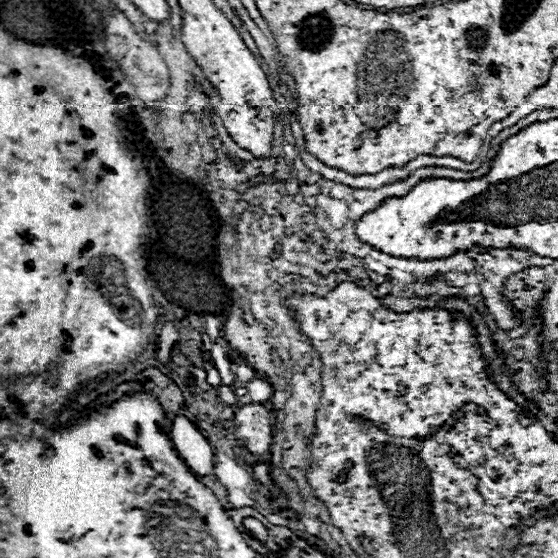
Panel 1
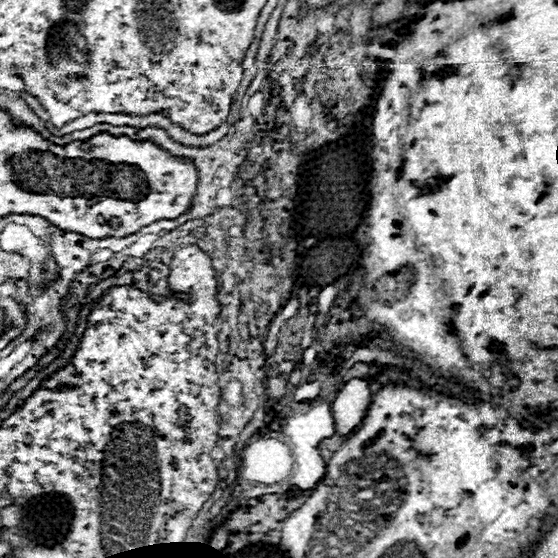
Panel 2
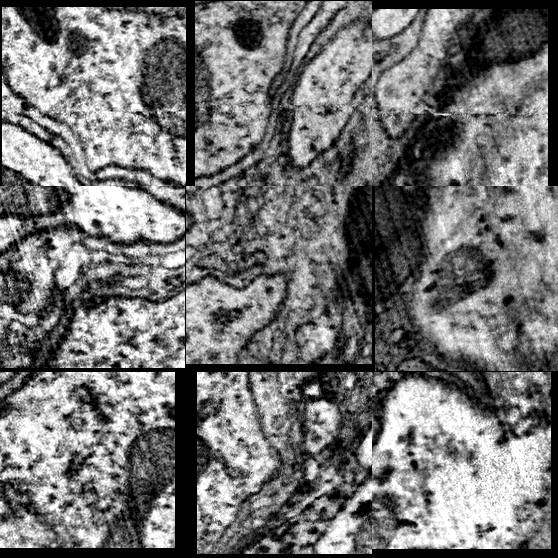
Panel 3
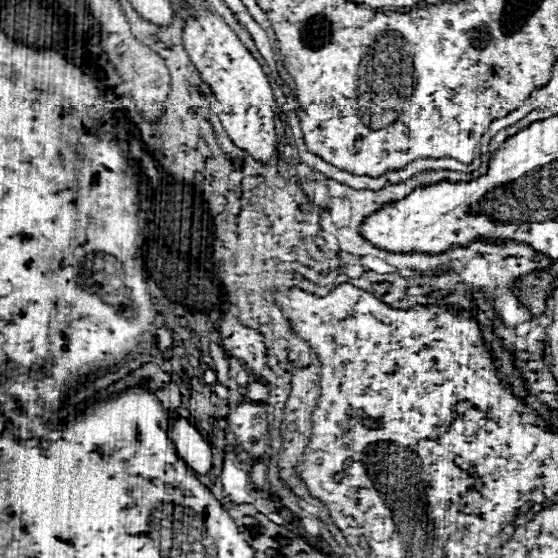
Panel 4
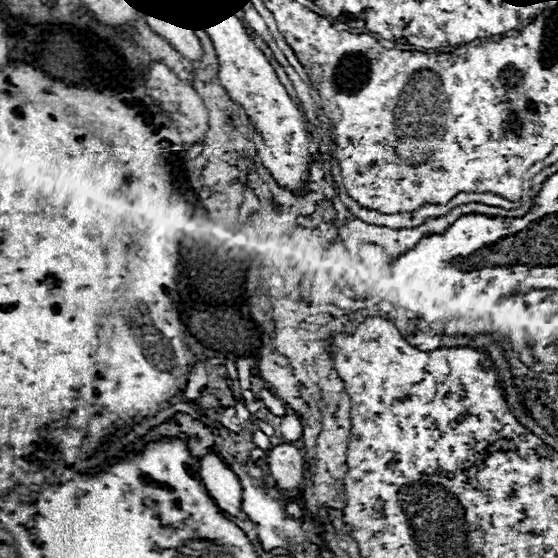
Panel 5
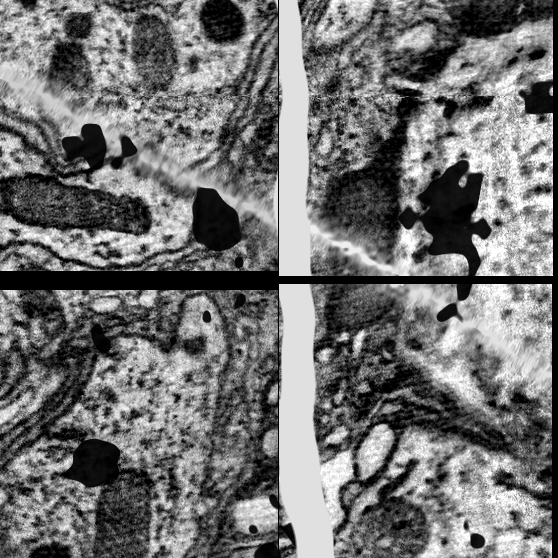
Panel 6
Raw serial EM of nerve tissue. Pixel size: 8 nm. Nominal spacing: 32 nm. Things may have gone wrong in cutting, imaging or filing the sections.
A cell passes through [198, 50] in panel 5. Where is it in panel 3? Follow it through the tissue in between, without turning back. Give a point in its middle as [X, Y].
[391, 20]

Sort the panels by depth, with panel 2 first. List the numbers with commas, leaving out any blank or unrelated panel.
2, 6, 5, 1, 4, 3

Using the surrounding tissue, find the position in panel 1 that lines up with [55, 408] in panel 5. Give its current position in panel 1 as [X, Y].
[27, 366]

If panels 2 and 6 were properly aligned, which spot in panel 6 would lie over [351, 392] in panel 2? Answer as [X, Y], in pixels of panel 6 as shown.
[375, 437]

